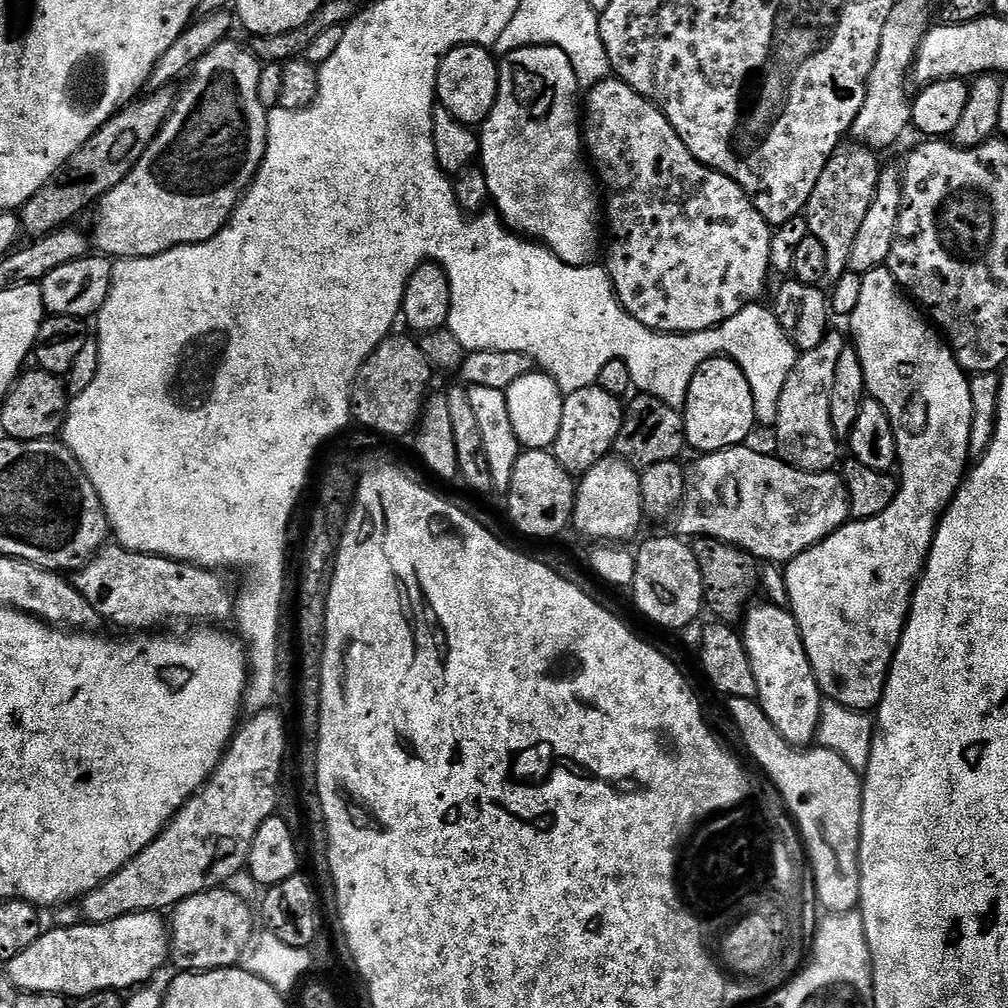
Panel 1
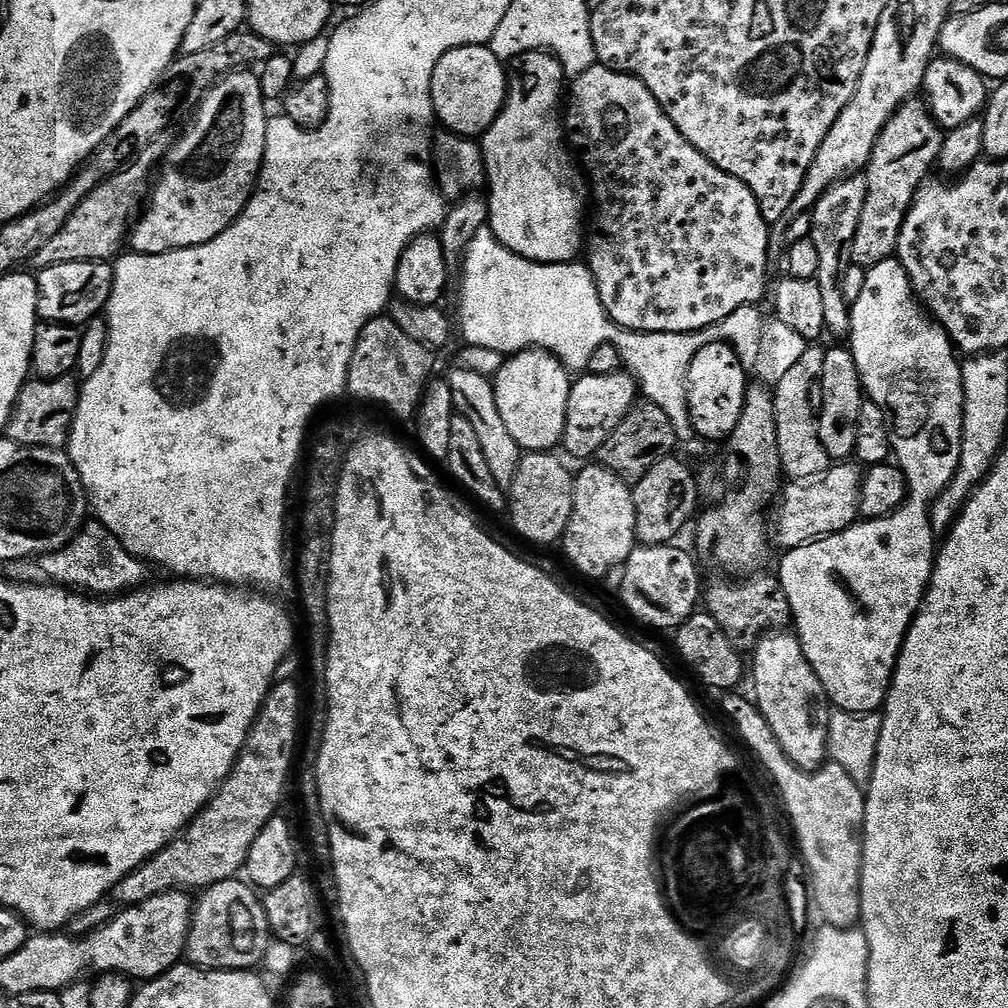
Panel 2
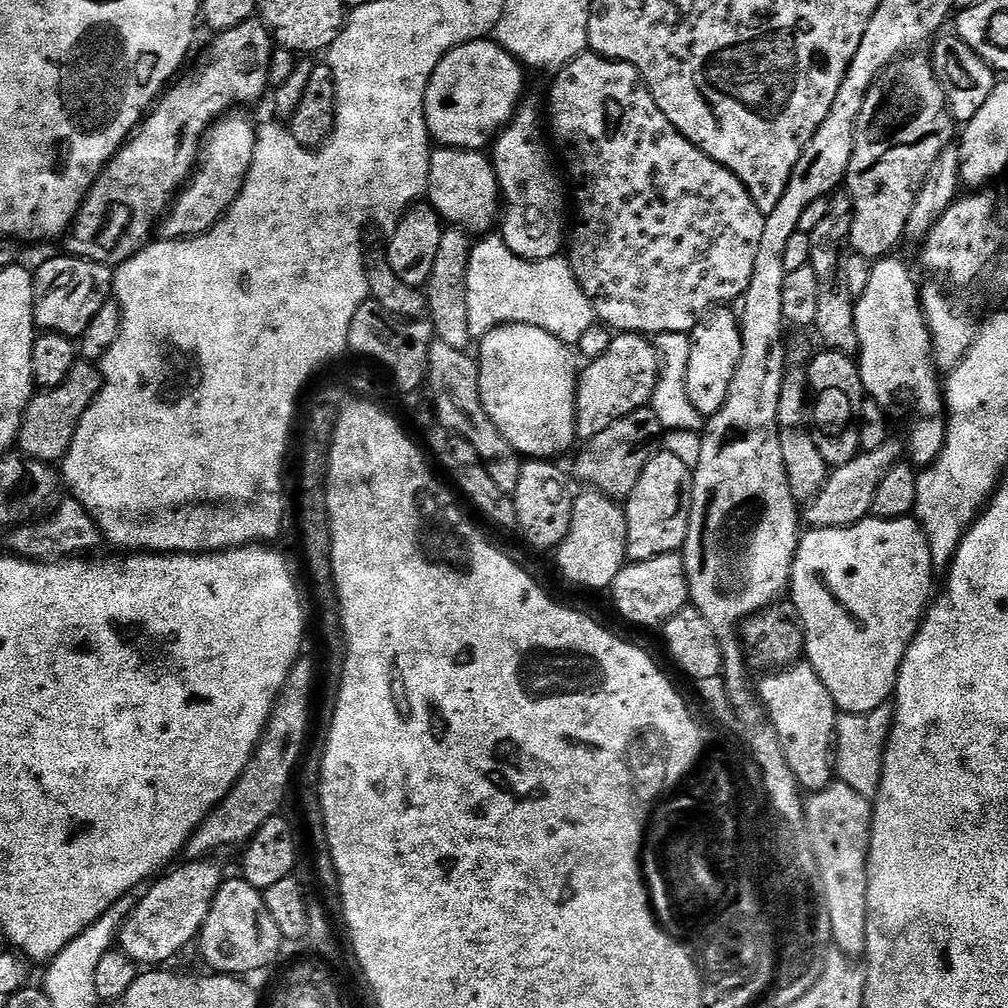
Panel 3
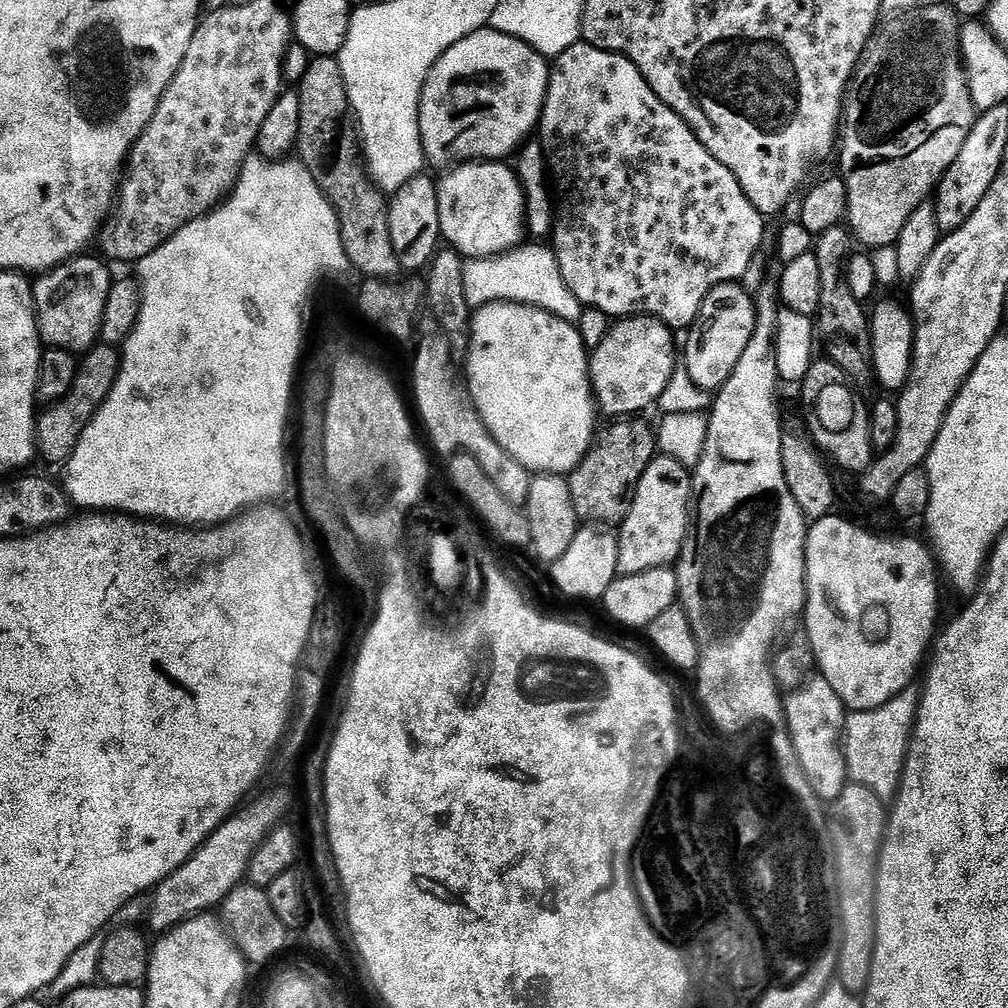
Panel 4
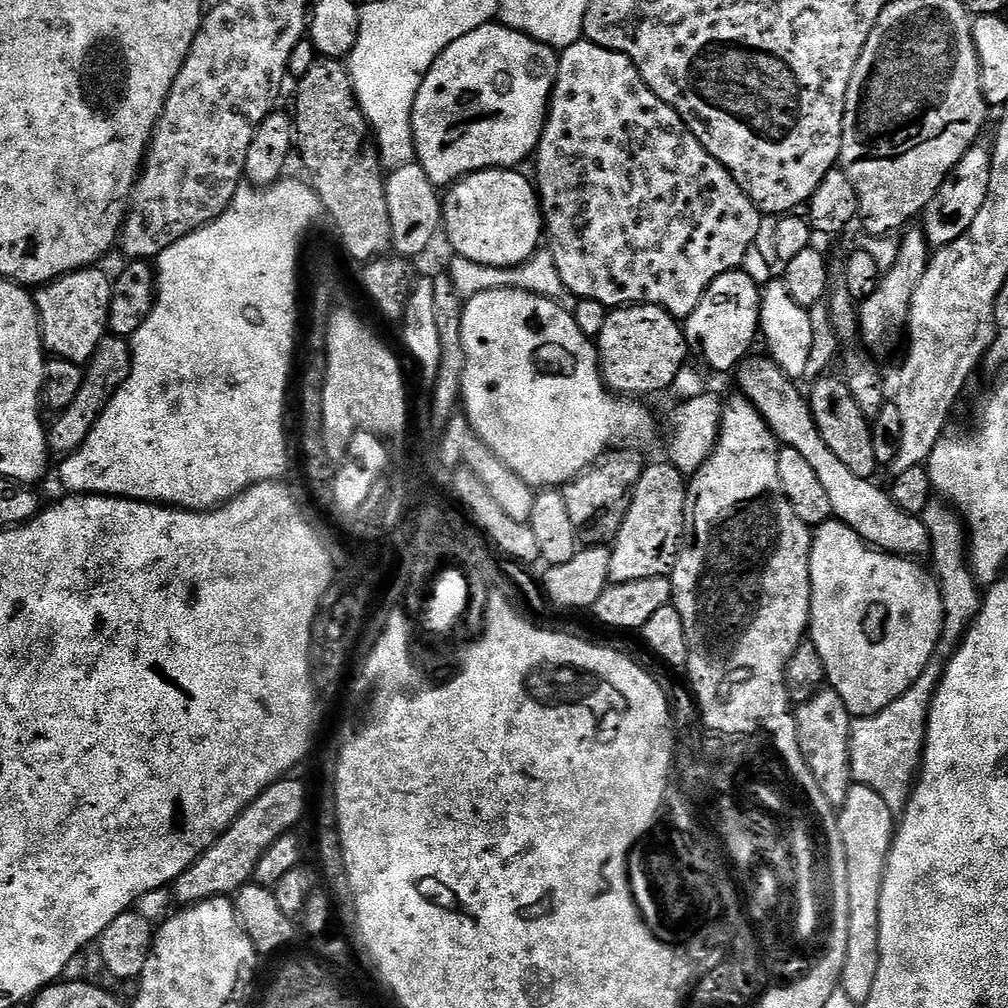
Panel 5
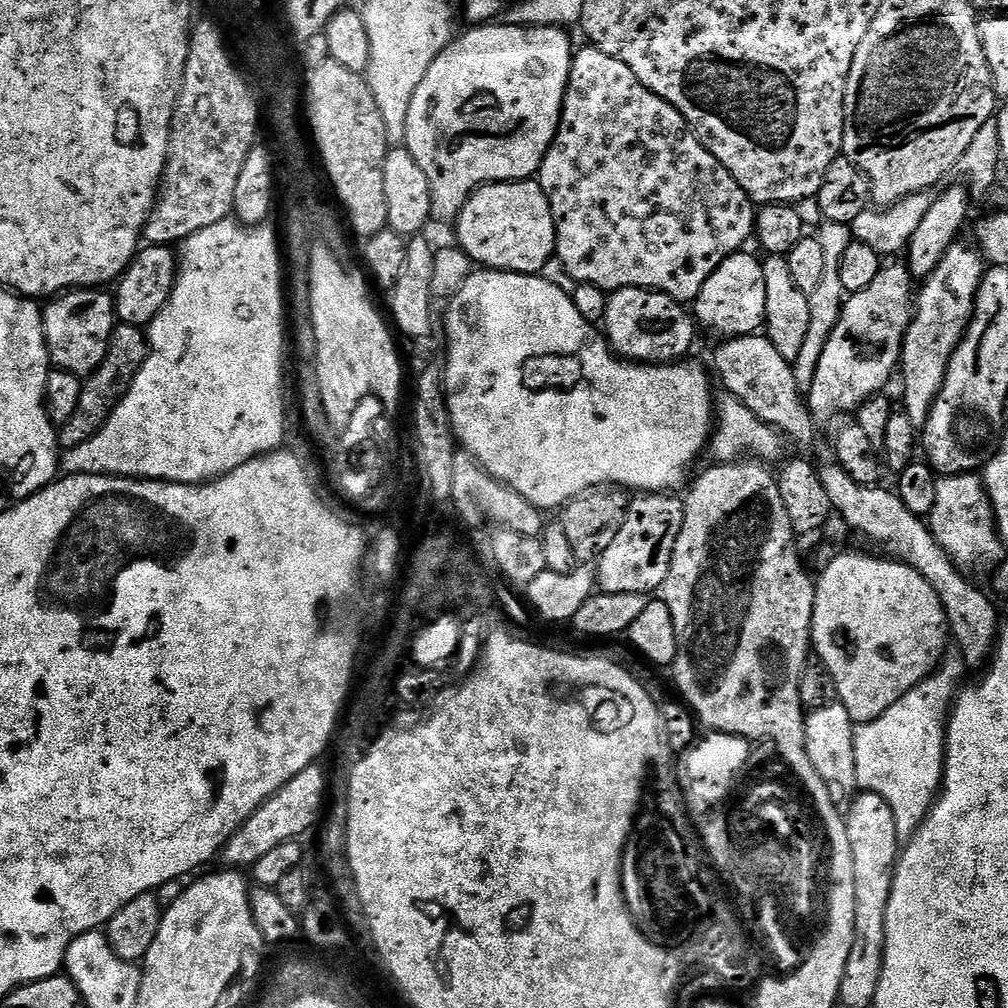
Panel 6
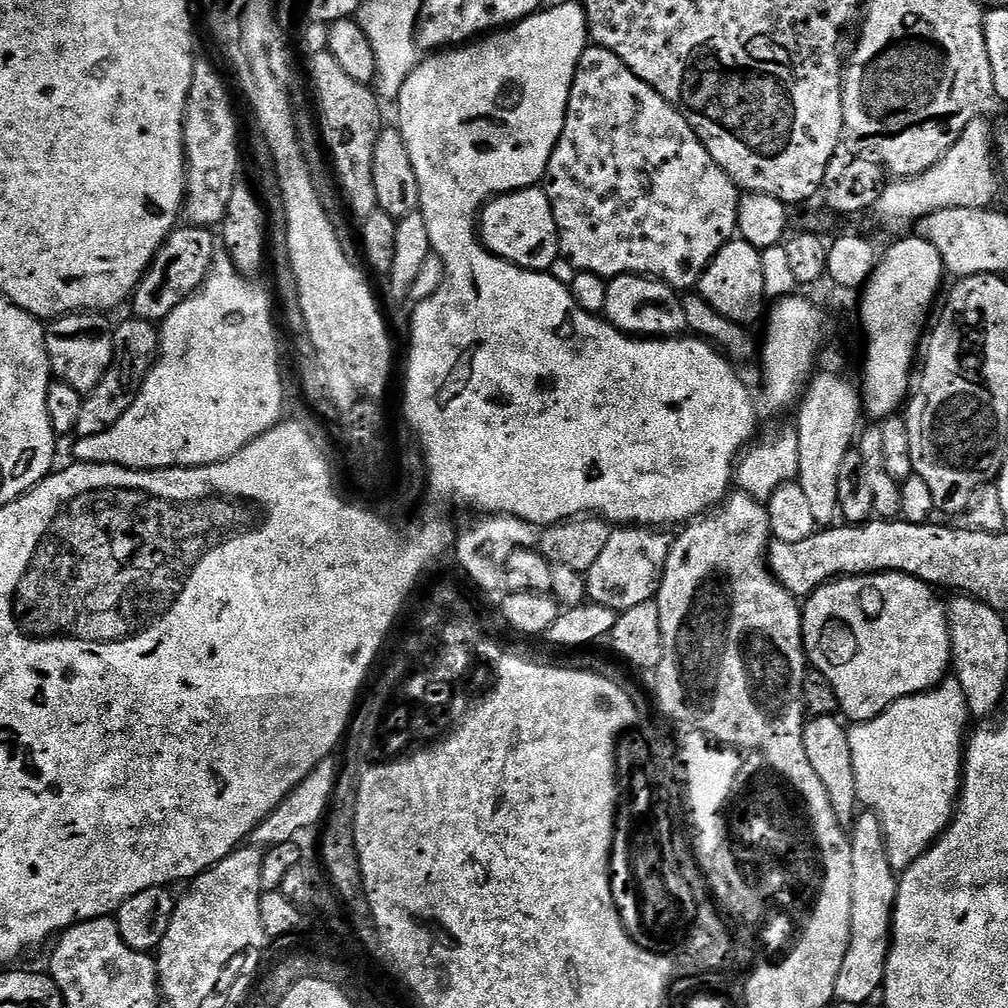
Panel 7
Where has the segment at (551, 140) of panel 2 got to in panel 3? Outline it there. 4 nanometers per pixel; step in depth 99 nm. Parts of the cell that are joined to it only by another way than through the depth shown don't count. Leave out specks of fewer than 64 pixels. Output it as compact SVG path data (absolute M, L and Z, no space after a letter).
M521 107L490 148L490 159L500 183L503 204L504 247L509 248L513 256L534 261L557 259L566 244L564 188L556 173L557 161L549 137L540 136L540 116L542 120L541 109L539 112L536 108Z

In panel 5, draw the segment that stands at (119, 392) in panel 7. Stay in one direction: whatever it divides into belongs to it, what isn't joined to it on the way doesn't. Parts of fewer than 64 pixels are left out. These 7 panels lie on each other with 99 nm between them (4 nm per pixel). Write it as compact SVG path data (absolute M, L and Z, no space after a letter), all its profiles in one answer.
M111 334L104 337L104 341L98 346L94 358L84 368L82 386L78 389L74 402L64 412L55 417L56 420L47 429L48 451L53 457L63 458L72 456L86 442L90 430L98 422L98 418L104 414L106 406L118 394L118 390L126 382L126 378L132 369L132 345L123 336Z

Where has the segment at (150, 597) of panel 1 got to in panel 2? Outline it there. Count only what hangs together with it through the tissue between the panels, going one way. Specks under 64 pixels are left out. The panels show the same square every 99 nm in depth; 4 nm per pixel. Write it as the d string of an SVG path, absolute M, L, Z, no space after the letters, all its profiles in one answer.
M95 518L89 519L78 535L62 550L39 557L38 564L44 575L41 577L47 578L53 585L69 590L83 590L96 598L127 594L149 583L149 565L130 554L119 538Z

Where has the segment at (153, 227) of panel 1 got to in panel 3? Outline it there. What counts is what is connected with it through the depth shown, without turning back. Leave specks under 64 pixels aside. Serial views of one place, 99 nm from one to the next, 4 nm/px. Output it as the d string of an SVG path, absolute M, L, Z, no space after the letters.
M229 114L217 120L208 129L196 171L159 225L159 235L162 234L161 237L165 241L190 240L194 236L205 236L235 207L250 174L250 166L254 162L257 129L255 123L251 124L246 117L236 115L240 114Z

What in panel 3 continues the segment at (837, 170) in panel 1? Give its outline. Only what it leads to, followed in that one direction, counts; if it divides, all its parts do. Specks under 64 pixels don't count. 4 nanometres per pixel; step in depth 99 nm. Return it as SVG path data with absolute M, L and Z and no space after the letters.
M843 198L837 204L833 203L828 209L826 218L818 222L812 231L812 249L810 250L810 266L818 278L818 318L814 325L814 332L820 335L825 349L838 354L855 357L860 351L858 340L858 326L854 322L856 305L850 294L850 286L846 286L844 262L849 251L850 230L852 229L852 201Z

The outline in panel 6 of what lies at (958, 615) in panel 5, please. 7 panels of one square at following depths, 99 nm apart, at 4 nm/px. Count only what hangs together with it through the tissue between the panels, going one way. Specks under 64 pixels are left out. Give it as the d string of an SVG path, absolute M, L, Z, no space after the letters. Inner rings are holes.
M977 473L956 474L937 479L934 486L934 502L926 517L929 531L956 566L965 568L978 563L984 552L998 545L995 513L990 507L983 479ZM948 654L922 683L898 698L886 714L859 725L852 738L854 780L866 792L882 797L894 816L896 836L911 837L920 827L942 787L946 717L954 703L960 675L966 672L959 655Z

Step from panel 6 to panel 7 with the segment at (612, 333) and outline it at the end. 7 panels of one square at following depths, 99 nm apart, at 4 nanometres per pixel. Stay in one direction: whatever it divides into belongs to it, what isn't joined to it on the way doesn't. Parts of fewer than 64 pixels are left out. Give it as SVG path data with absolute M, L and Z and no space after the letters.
M613 276L608 280L603 315L608 323L633 338L675 338L688 332L681 293L651 276Z

